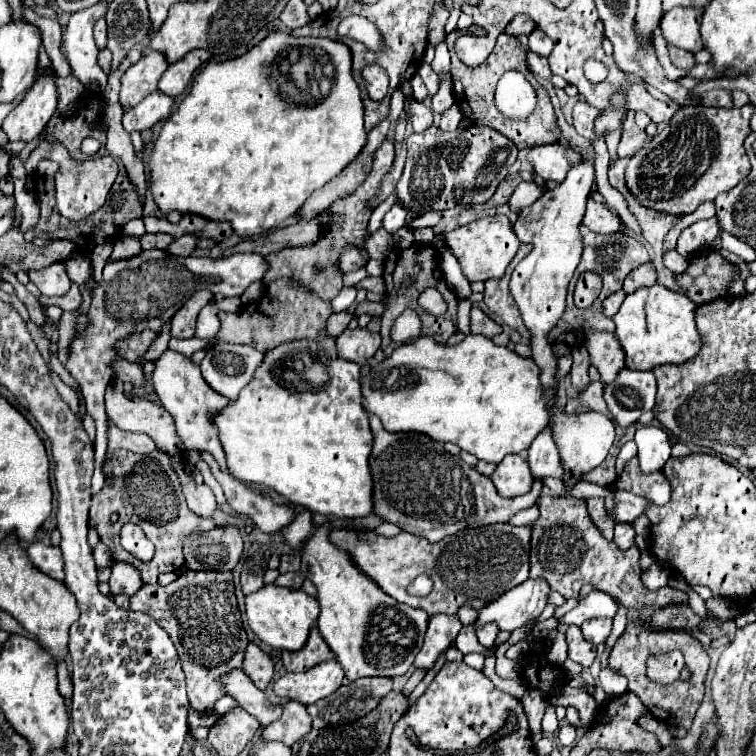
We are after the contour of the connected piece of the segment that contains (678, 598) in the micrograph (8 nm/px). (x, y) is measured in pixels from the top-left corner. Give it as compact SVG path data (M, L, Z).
M660 588L654 594L654 606L668 606L668 602L688 602L688 594L676 588Z

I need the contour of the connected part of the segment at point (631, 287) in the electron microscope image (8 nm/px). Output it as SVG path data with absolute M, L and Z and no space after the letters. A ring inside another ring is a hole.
M648 262L644 264L644 266L636 268L636 270L624 280L624 292L630 294L630 292L634 292L634 290L640 288L640 286L652 286L652 284L656 284L656 281L656 268L652 266L652 262Z

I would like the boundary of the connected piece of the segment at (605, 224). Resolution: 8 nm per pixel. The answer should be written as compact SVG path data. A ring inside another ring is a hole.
M588 200L586 206L586 216L582 220L582 224L592 230L592 232L600 232L600 234L610 234L610 232L620 232L618 228L618 216L614 212L610 212L606 208L606 204L596 202L596 200Z

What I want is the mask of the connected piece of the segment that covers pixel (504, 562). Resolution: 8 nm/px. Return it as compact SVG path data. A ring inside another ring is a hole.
M490 524L480 528L462 530L456 536L444 538L436 544L430 544L426 538L420 538L410 532L402 532L394 538L376 534L374 530L340 530L330 532L330 540L352 554L356 566L364 570L378 586L392 594L398 602L404 602L412 608L422 608L428 614L456 614L458 608L470 606L482 610L488 602L500 598L510 588L528 580L530 568L530 526L512 526L512 524ZM418 574L432 578L434 588L428 596L410 596L408 586Z

